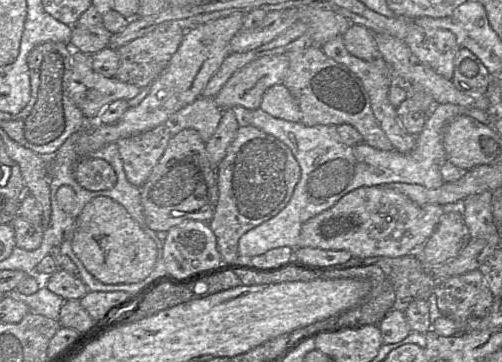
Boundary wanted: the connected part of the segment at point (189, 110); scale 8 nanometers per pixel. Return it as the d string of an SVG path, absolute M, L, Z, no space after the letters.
M200 96L193 103L172 114L166 120L165 124L172 136L184 129L195 129L199 133L201 139L206 143L215 133L222 114L223 110L217 106L214 98Z

